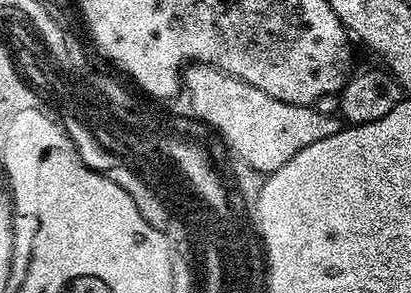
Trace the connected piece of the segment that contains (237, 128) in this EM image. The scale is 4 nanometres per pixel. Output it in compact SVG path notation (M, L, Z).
M191 63L182 73L182 92L188 95L188 104L192 107L191 115L218 134L223 147L242 163L248 163L265 174L277 172L294 154L306 150L306 146L314 146L314 142L322 142L322 138L330 138L338 134L342 127L339 115L318 114L315 106L307 104L287 104L278 98L270 98L270 94L262 94L258 86L250 86L222 70L212 68L209 64Z

